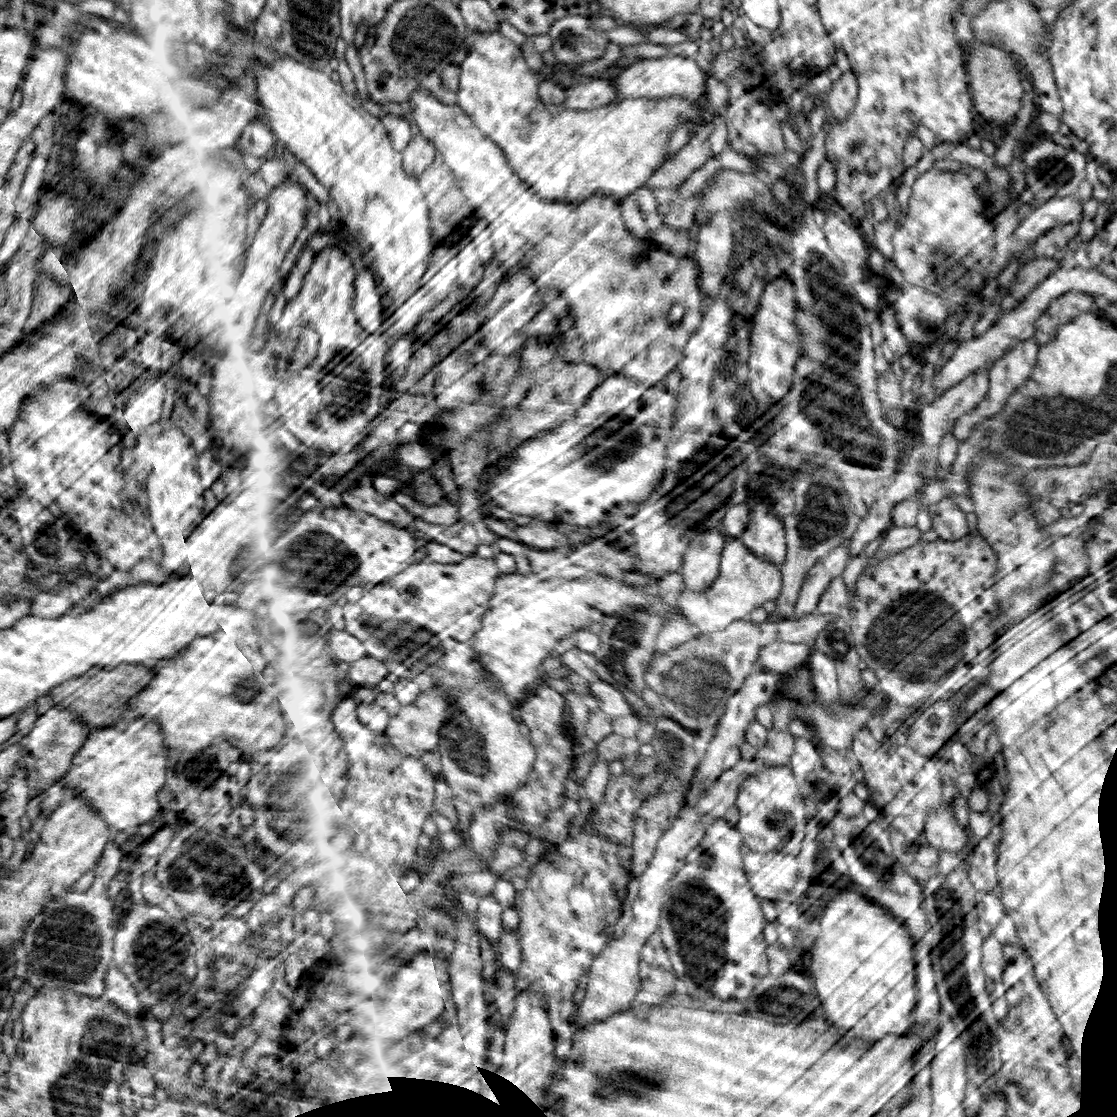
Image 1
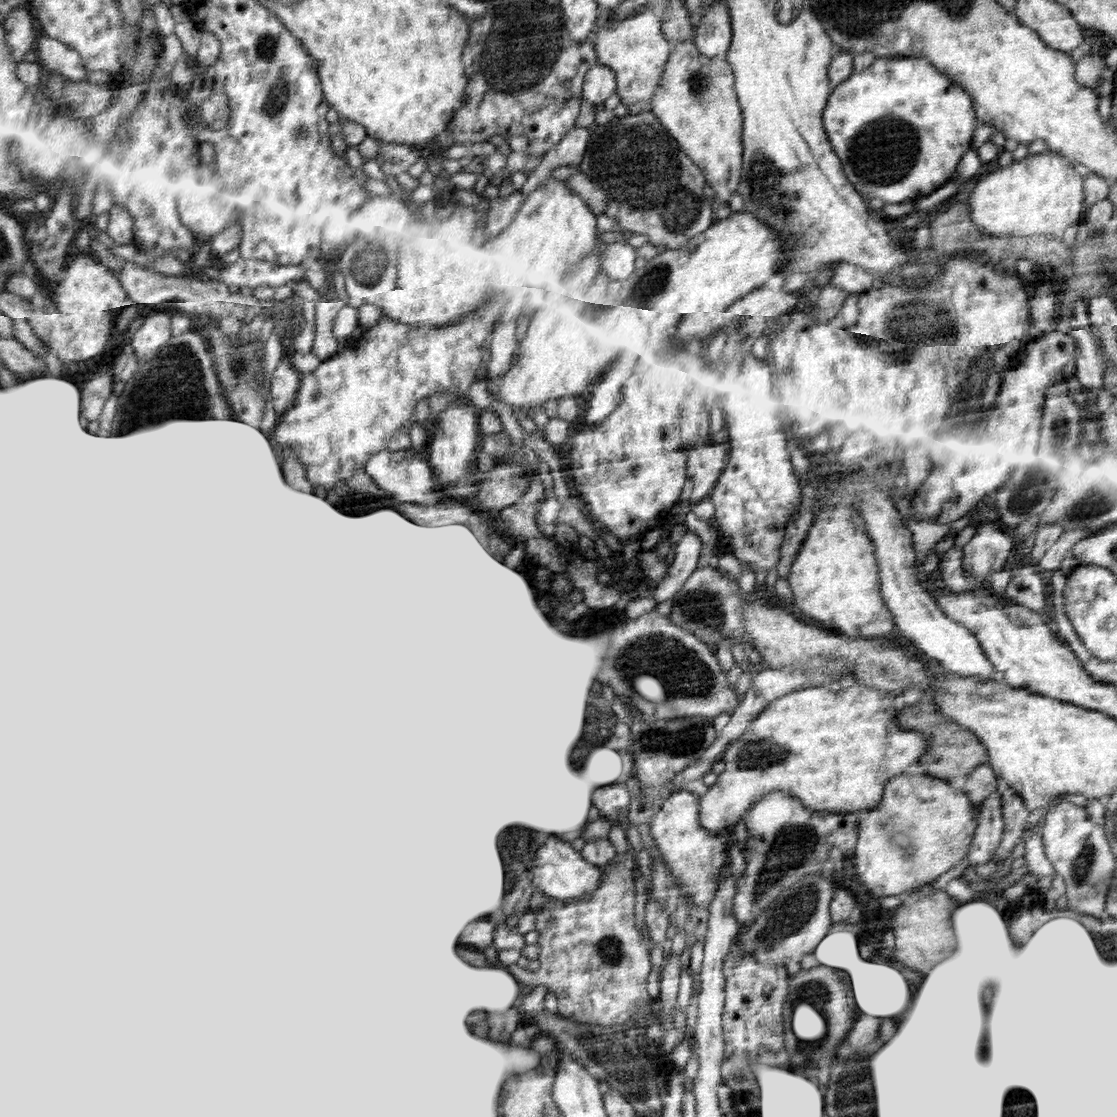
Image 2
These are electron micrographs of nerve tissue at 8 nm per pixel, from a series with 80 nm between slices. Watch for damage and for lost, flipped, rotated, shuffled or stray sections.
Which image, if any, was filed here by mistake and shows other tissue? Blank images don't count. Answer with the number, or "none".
none

